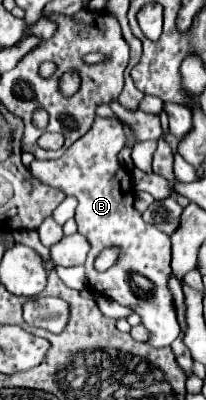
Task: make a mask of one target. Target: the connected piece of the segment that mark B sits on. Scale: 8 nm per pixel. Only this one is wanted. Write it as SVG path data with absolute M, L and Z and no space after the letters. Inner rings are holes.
M97 118L91 130L81 136L61 158L35 160L29 170L41 182L61 188L67 196L75 196L79 200L75 220L79 234L83 234L91 244L85 262L89 288L139 314L141 324L149 332L147 344L153 348L163 348L169 346L179 334L179 324L171 306L171 294L167 294L167 274L171 274L171 240L165 232L145 224L133 206L135 196L131 176L129 172L121 172L117 162L117 154L123 144L125 134L121 122L117 118ZM107 246L121 246L123 256L107 272L97 272L93 262Z

